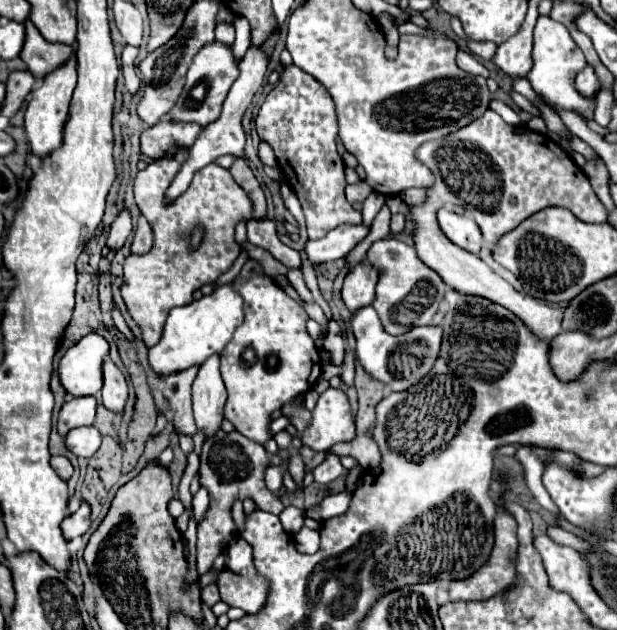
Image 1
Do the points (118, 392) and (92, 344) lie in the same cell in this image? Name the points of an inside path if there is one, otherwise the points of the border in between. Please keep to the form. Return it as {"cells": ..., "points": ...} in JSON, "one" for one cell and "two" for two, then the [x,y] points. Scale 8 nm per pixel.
{"cells":"two","points":[[99,399],[101,397],[101,389],[103,386],[102,364],[105,360],[105,357],[108,355]]}

